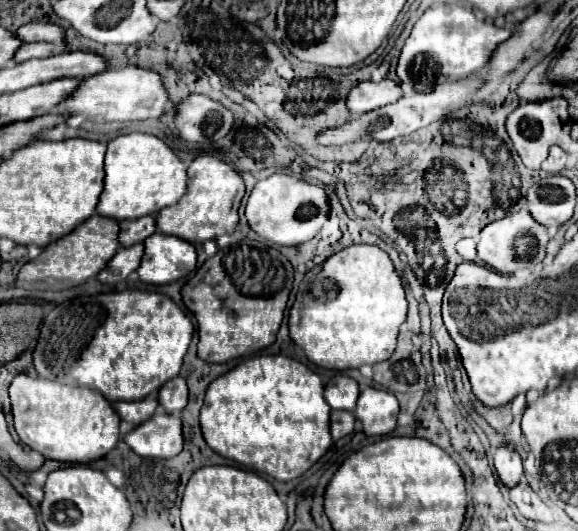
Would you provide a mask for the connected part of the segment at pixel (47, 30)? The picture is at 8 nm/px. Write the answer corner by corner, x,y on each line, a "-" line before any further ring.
33,22
21,26
17,38
23,42
59,42
63,38
63,28
53,22

